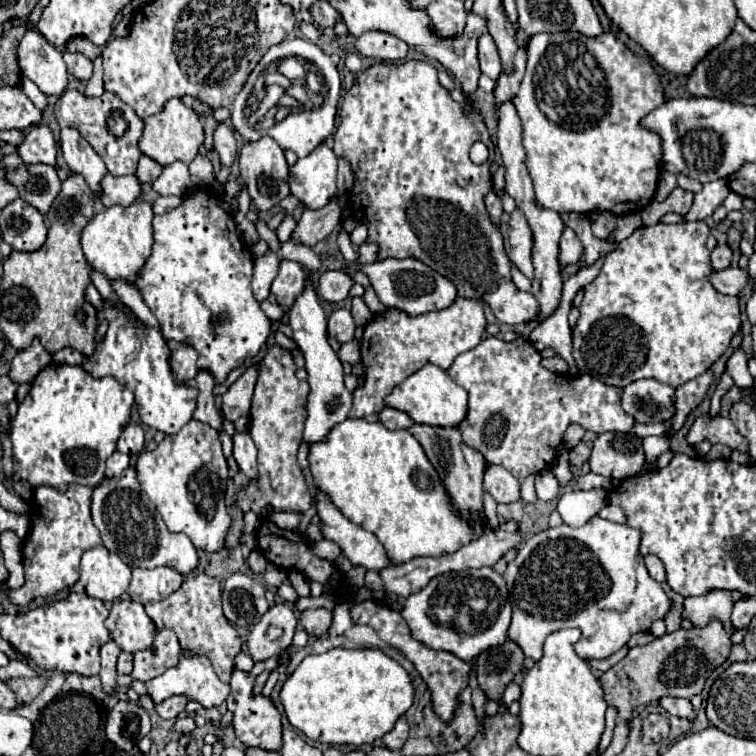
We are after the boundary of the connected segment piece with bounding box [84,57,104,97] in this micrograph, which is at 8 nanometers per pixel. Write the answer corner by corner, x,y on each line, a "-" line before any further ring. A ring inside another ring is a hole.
102,57
94,59
94,75
90,77
90,81
86,83
86,91
88,97
98,97
104,93
104,83
102,83

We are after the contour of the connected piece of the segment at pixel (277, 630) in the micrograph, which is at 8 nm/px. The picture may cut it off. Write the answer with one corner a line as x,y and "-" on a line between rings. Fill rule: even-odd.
280,603
270,607
248,635
246,645
250,657
254,661
266,661
268,657
280,655
280,651
292,645
294,629
296,615
290,605

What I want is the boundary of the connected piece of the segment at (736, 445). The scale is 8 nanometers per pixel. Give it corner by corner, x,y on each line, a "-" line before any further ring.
704,415
694,421
694,425
688,431
686,441
690,445
698,445
704,439
710,439
712,443
724,443
736,451
748,453
748,439
736,431
730,419
724,419
720,415
718,417

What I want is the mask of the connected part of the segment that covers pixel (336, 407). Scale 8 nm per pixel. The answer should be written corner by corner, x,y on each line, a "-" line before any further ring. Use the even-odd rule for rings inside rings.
308,285
304,289
304,293
296,299
294,307
290,309
288,323
294,331
294,341
298,343
300,351
304,353
308,383
310,383
308,419
306,419
306,429
304,429
304,441
306,443
324,441
324,437
328,435
328,429
332,429
332,425
336,425
348,417
348,411
352,407
352,393
344,387
342,363
326,339
326,315
322,311
320,299
318,299
312,285

